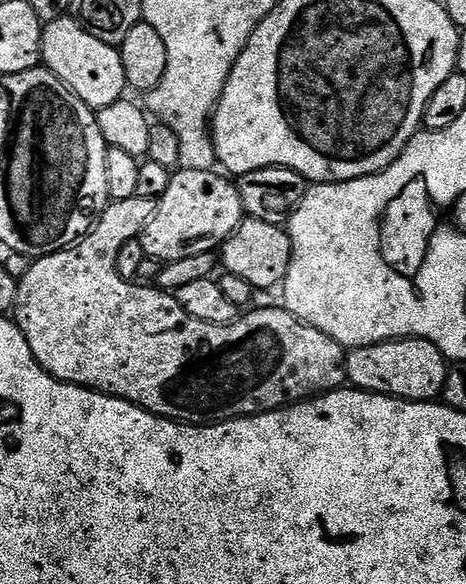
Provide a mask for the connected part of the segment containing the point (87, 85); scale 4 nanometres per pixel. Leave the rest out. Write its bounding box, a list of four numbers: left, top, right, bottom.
[41,16,127,111]

